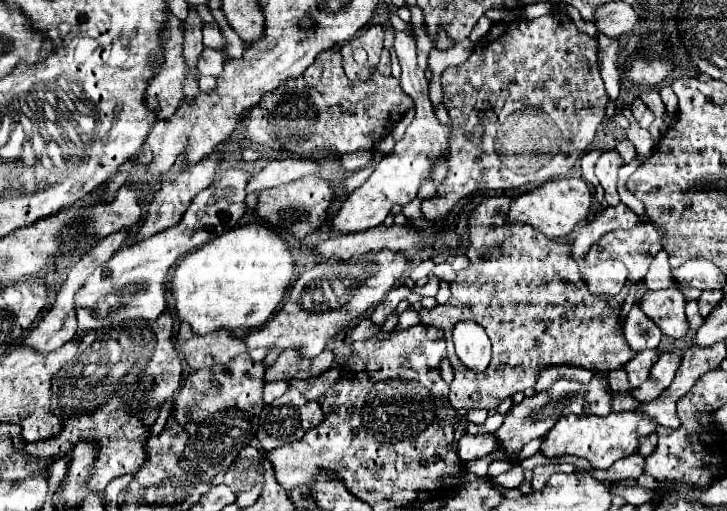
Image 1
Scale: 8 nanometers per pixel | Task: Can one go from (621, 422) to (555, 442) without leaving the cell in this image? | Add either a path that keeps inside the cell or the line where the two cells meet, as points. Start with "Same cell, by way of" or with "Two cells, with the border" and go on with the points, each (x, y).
Same cell, by way of (609, 439), (598, 441), (589, 433), (577, 436)

